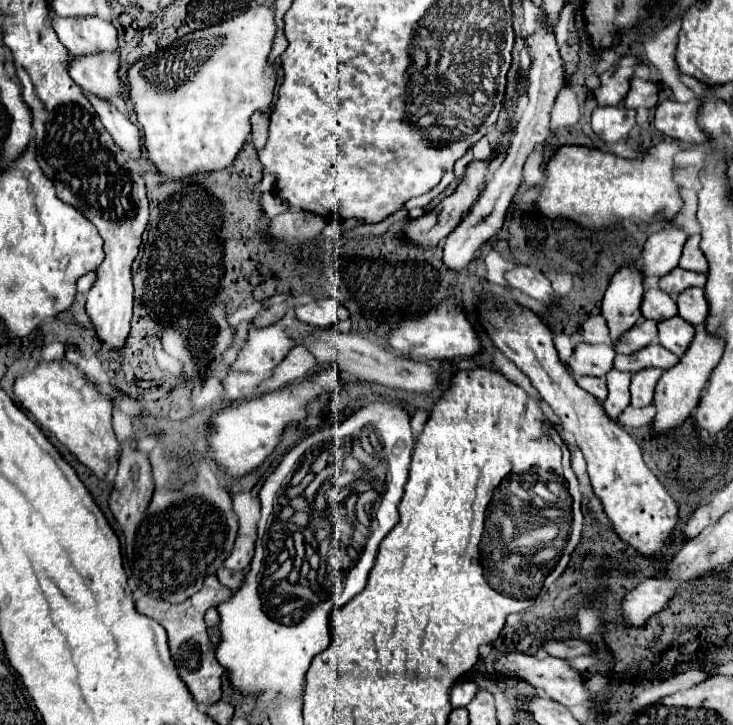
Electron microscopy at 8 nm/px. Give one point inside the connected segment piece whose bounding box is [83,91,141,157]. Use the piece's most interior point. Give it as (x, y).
(126, 135)

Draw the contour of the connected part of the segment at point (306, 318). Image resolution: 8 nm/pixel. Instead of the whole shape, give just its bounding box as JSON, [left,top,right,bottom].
[295,297,349,329]

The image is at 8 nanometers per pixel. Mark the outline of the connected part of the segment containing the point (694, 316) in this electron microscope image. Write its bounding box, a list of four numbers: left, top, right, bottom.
[677,287,709,325]

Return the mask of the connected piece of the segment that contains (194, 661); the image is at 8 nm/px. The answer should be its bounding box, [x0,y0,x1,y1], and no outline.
[137,575,231,703]

